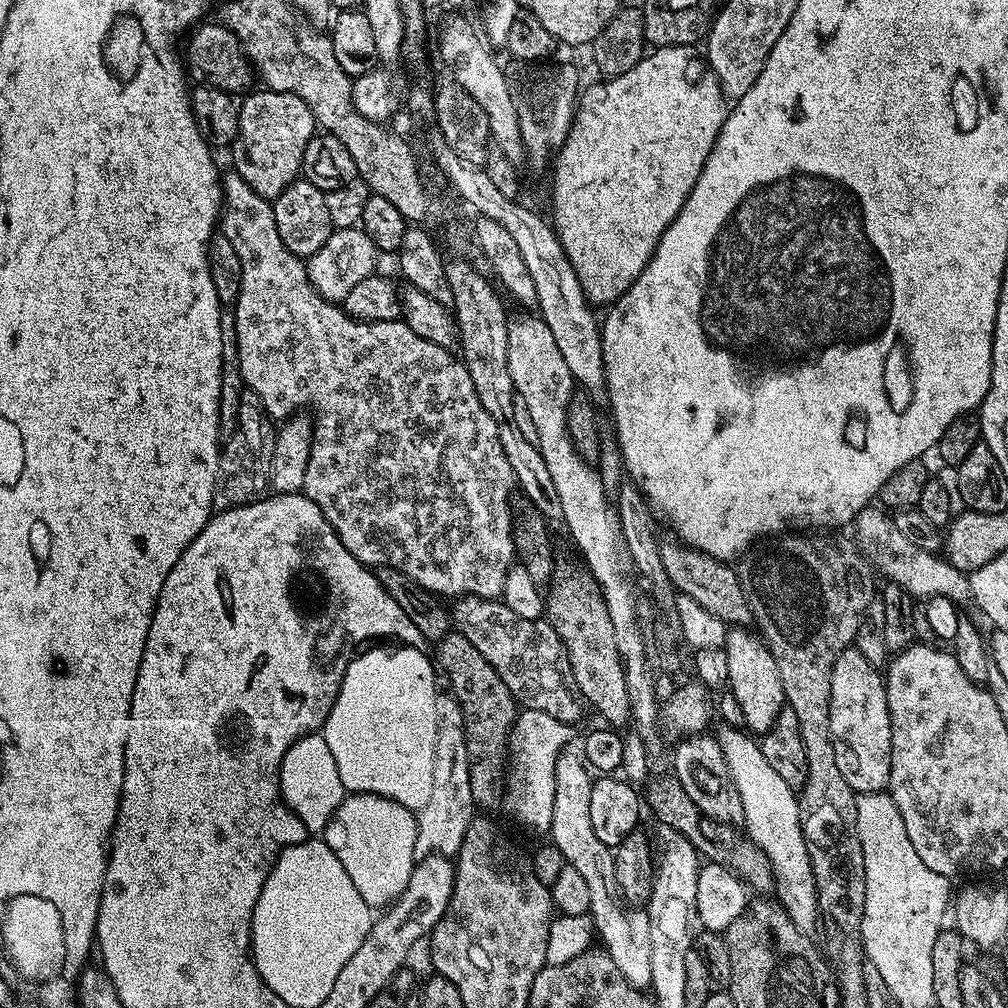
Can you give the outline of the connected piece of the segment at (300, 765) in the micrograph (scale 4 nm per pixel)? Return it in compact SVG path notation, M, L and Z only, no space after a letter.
M309 733L285 749L278 773L278 791L281 799L303 822L309 833L323 833L348 793L342 786L338 766L322 734Z

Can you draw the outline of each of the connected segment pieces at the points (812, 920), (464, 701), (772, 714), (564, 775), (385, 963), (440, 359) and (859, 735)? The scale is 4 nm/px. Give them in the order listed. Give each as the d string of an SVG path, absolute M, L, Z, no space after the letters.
M720 726L720 729L715 729L714 735L726 758L726 766L730 766L730 778L734 778L738 798L742 798L743 831L748 831L745 832L747 839L753 840L770 862L775 891L780 891L780 907L788 913L794 926L801 932L815 933L820 919L820 907L816 897L814 870L810 866L808 843L800 825L800 801L797 793L786 786L786 781L770 767L759 743L747 731Z
M453 630L441 638L435 648L435 663L443 675L444 672L448 675L447 687L462 710L470 794L473 795L476 806L492 810L488 808L498 804L505 791L506 769L510 764L509 740L515 726L518 705L506 682L502 682L498 670L494 670L494 666L490 666L490 662L486 662L486 658L478 654L478 649L470 643L470 638Z
M744 626L729 627L728 637L723 646L726 663L730 665L727 687L742 705L744 728L752 734L763 734L770 730L774 718L778 718L780 711L786 707L786 701L774 654L770 654L767 644L759 635L751 636L748 631L749 629Z
M561 751L554 767L554 810L550 843L562 850L562 858L567 867L582 874L582 879L590 890L588 912L595 935L604 951L610 954L614 966L628 984L644 990L652 983L650 922L641 917L639 920L632 913L635 911L630 910L621 897L616 877L616 853L594 834L594 826L590 822L593 773L579 751L568 751Z
M428 855L416 864L410 874L409 884L401 893L398 900L384 913L384 920L377 919L373 923L367 938L358 947L357 953L348 961L338 976L338 980L368 980L370 976L376 978L376 992L394 978L394 974L409 963L408 955L412 947L420 939L427 937L442 918L446 906L450 902L450 894L454 890L456 865L451 857L445 855Z
M229 171L223 177L224 206L222 209L222 235L230 238L238 258L242 262L242 290L234 305L237 328L237 352L234 360L238 365L241 378L247 391L260 399L260 407L273 421L283 422L295 417L307 404L312 404L316 411L312 425L312 449L309 466L303 488L304 495L322 510L326 522L338 534L342 546L354 554L364 564L376 568L393 568L406 574L414 582L418 582L428 592L434 592L441 598L463 598L477 596L483 600L494 600L499 597L506 582L506 574L514 566L516 546L514 523L512 524L512 488L517 487L514 470L510 470L510 462L506 462L506 450L502 450L502 442L498 438L498 426L490 414L478 402L478 394L474 391L474 382L470 382L470 374L466 370L463 359L452 357L453 353L442 346L434 346L434 342L426 342L426 338L418 338L414 330L404 323L403 319L390 322L369 322L355 320L344 311L339 303L324 300L318 290L308 280L308 269L301 257L295 256L282 242L278 234L278 222L274 222L274 210L269 201L263 200L240 176L239 172Z
M854 646L838 654L830 674L830 734L838 770L853 792L885 791L890 778L892 731L884 676Z

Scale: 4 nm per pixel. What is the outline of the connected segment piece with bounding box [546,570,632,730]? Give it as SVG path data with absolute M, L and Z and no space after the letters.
M587 570L581 572L568 572L564 580L557 579L546 592L546 619L553 630L558 634L562 646L568 655L568 661L572 667L572 683L576 685L576 691L585 701L588 700L596 707L596 712L601 716L605 725L617 730L623 729L623 724L632 720L632 707L630 706L630 694L626 686L626 674L624 673L624 661L618 654L618 642L614 642L614 626L610 622L610 614L606 608L604 595L600 592L600 586L592 573Z

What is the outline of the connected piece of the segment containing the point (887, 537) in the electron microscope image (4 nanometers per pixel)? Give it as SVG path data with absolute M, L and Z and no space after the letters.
M876 506L863 508L855 518L855 528L855 539L872 566L879 573L881 571L889 583L902 586L913 599L940 596L950 598L957 606L963 606L964 603L967 605L971 601L972 587L967 573L958 571L945 557L914 546L901 535L893 519L883 509Z

